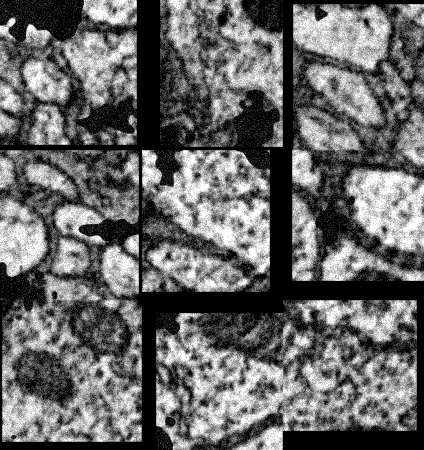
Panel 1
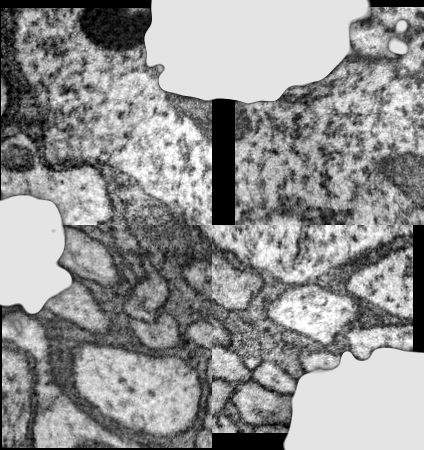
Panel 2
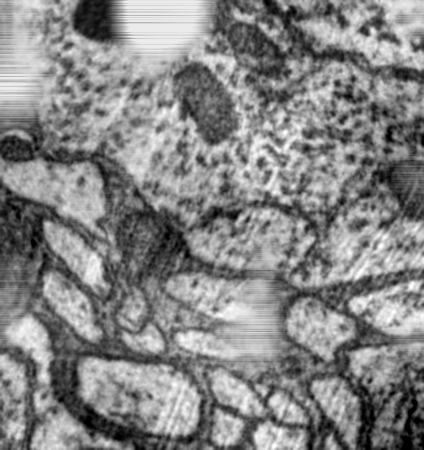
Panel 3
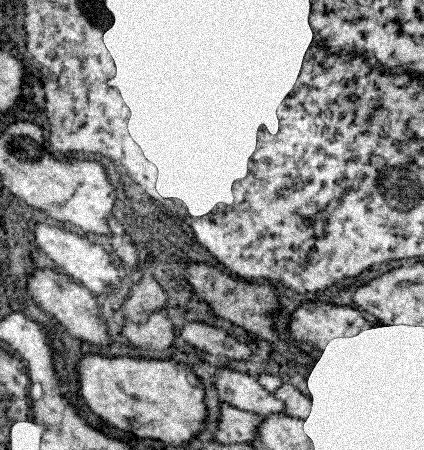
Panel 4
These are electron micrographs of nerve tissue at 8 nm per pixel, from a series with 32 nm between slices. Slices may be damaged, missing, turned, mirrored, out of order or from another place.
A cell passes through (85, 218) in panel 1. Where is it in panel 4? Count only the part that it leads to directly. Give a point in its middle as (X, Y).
(238, 389)

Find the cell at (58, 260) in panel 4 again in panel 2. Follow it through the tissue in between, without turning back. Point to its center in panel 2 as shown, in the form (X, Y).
(74, 250)

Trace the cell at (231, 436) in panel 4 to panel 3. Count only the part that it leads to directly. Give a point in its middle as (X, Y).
(227, 429)

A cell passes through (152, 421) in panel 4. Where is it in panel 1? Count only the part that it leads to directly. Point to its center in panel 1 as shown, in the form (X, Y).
(405, 213)

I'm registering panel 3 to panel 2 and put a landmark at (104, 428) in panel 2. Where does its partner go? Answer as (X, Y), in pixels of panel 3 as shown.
(100, 432)

